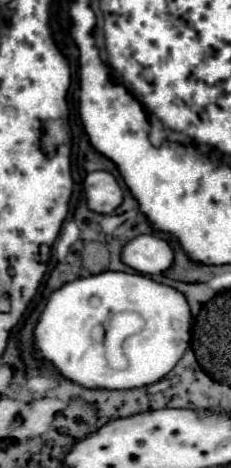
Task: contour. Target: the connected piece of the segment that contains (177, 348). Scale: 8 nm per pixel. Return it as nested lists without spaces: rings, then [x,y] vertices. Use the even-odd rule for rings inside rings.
[[[101,272],[71,280],[51,292],[33,330],[33,356],[49,362],[57,374],[83,388],[141,388],[159,382],[175,368],[187,350],[189,326],[189,304],[179,290],[157,284],[143,274]],[[115,312],[139,312],[145,320],[143,332],[127,340],[127,368],[123,372],[115,372],[103,360],[103,324]],[[95,324],[99,324],[99,360],[95,360]]]

